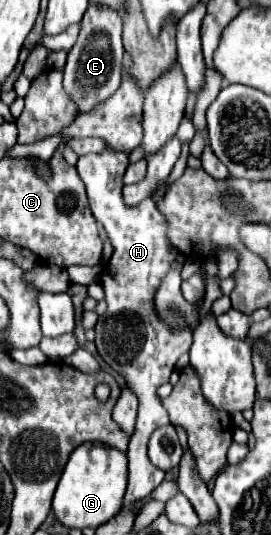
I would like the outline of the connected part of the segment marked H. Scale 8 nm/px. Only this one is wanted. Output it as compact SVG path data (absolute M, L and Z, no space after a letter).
M108 148L96 156L78 158L78 174L86 184L90 210L98 222L102 222L112 246L114 254L104 266L104 274L100 282L104 284L108 310L98 318L96 324L96 348L106 364L110 364L118 374L126 378L126 384L138 396L138 418L136 432L130 438L128 446L128 490L124 496L124 504L146 498L160 482L162 470L152 466L146 456L148 440L152 432L164 424L170 424L168 412L162 406L156 390L164 382L170 380L174 372L176 360L190 350L192 332L184 332L184 328L168 328L156 312L152 312L152 296L160 286L160 276L168 272L170 262L178 256L176 248L170 246L166 238L164 216L158 212L152 196L142 200L136 206L126 206L122 202L122 176L128 166L128 152L108 152Z

